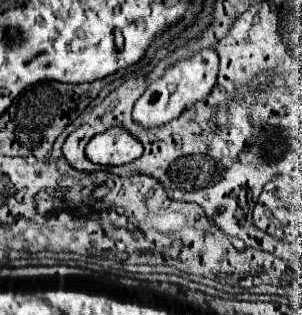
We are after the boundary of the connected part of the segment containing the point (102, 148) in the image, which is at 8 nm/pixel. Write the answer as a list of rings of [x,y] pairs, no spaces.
[[[113,126],[93,136],[85,148],[85,154],[91,162],[103,166],[119,166],[139,158],[143,154],[143,144],[137,138],[131,138],[131,134],[127,134],[127,130],[121,126]]]

